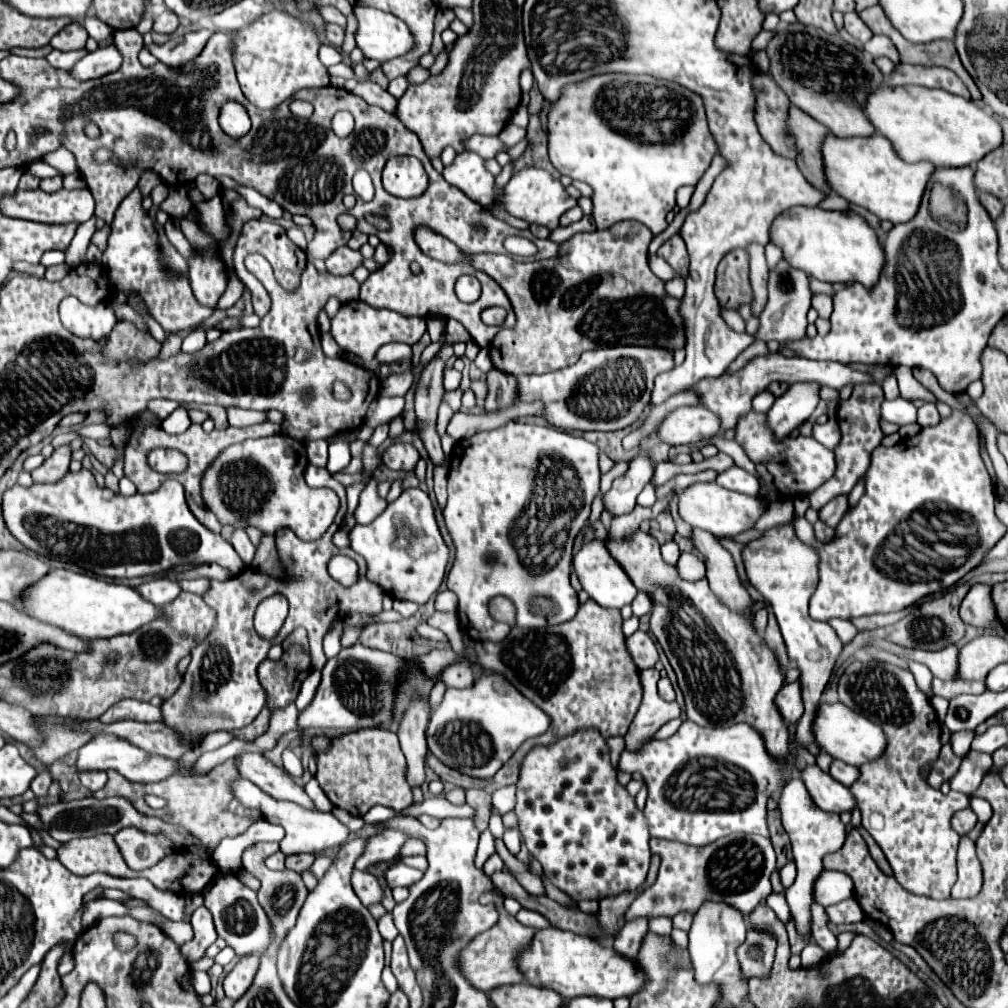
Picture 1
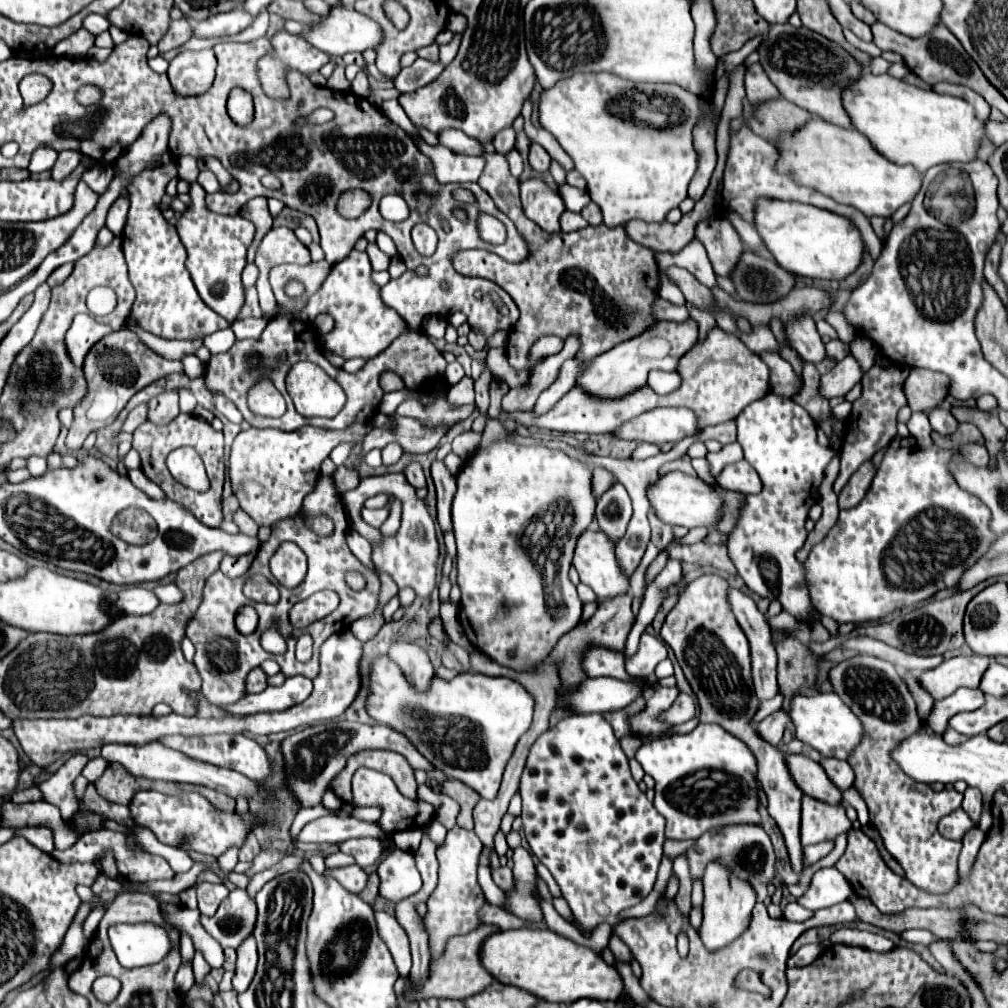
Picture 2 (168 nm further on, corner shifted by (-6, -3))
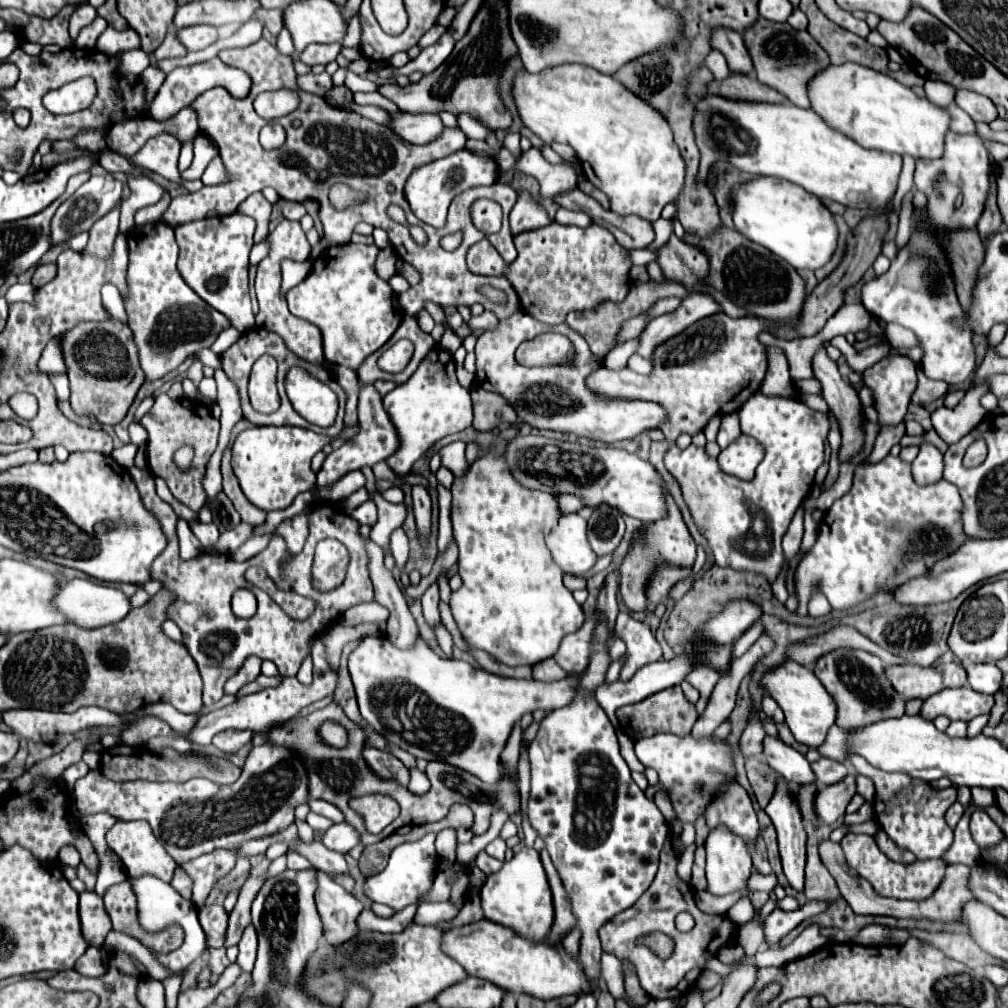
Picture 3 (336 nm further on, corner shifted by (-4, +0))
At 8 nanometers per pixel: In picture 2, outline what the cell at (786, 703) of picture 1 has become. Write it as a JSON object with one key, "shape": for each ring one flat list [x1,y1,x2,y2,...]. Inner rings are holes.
{"shape":[[777,710,773,714,769,714,765,720,761,720,757,724,759,734,763,734,763,738,767,738,767,742,775,742,775,746,783,740,783,732,785,728,791,724,791,716,785,710]]}

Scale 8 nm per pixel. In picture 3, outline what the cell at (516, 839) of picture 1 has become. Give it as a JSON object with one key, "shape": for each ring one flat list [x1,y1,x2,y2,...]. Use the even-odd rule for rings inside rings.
{"shape":[[523,847,509,861,505,861,497,873,487,877,485,889,481,889,481,909,485,919,509,927,521,937,545,939,549,935,555,917,553,899,543,863,535,849]]}

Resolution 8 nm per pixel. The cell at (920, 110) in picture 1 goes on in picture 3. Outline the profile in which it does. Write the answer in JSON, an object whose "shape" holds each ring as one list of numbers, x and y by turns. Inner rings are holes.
{"shape":[[857,63,827,65,809,79,807,95,811,111,815,111,831,129,847,135,865,149,881,149,899,155,907,153,915,159,941,157,943,139,949,131,947,111,917,97,891,75,877,73]]}

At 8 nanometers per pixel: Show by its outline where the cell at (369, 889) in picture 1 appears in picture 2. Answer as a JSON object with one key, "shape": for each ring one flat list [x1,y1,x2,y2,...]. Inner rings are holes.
{"shape":[[345,866,345,868,333,868,333,870,325,870,327,874,331,874,335,880,339,880,347,890,359,894,365,886,367,886,367,880,369,876,357,866]]}

